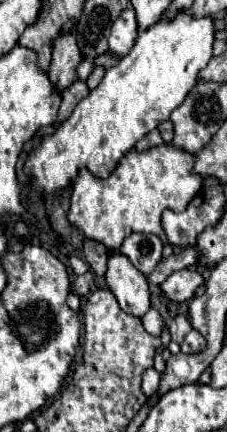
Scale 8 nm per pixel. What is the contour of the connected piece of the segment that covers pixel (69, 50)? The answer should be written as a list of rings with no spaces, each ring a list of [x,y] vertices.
[[[61,35],[53,45],[53,61],[49,67],[49,81],[53,83],[57,93],[63,93],[77,81],[75,67],[81,61],[79,47],[75,43],[75,35]]]

